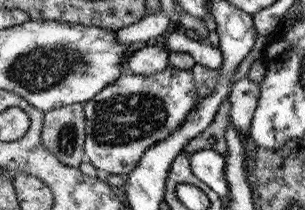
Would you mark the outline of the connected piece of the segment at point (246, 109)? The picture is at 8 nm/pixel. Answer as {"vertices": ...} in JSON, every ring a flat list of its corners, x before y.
{"vertices":[[246,76,232,86,232,92,229,96,231,105,229,118,238,133,246,132,248,134,259,94,259,83,250,81]]}

